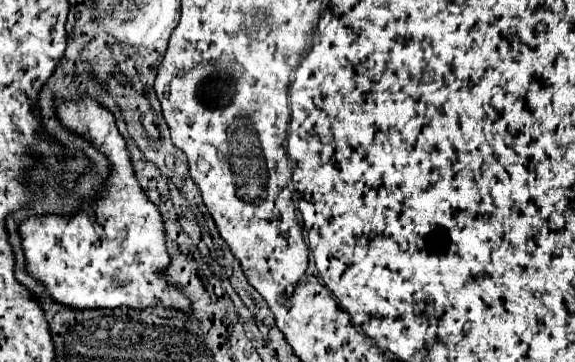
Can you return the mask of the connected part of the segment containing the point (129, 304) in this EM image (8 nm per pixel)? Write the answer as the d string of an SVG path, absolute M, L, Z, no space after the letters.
M82 95L80 99L58 99L54 101L56 117L60 123L74 135L84 137L98 153L102 153L110 161L110 177L104 181L104 191L86 211L78 211L72 217L46 215L46 217L28 217L18 225L18 233L22 239L22 251L26 259L26 273L46 287L50 299L58 305L70 309L148 309L148 307L164 307L176 309L190 315L190 299L182 293L180 287L172 285L162 277L162 271L170 265L170 255L166 251L166 235L164 235L164 219L158 207L148 199L144 189L140 187L132 163L130 153L126 149L126 141L120 135L114 115L94 97Z

